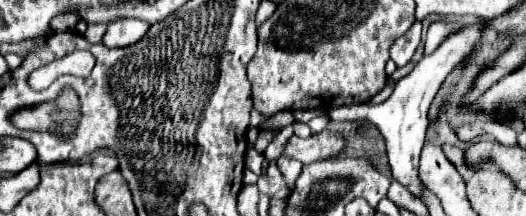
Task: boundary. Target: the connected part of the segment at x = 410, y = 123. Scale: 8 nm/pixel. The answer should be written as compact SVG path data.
M483 19L483 21L477 21L477 23L469 23L469 25L459 27L453 33L449 33L443 39L443 43L431 55L423 57L415 65L415 69L397 83L393 95L389 99L385 99L383 103L377 103L377 105L359 103L359 105L353 105L353 107L347 109L349 113L353 113L351 117L355 121L357 119L367 119L373 125L377 125L377 129L381 131L381 135L385 139L385 145L387 145L387 157L389 157L393 177L397 181L401 181L417 197L421 197L421 181L417 177L417 169L419 169L419 153L421 153L421 147L425 143L425 131L427 131L427 125L429 125L429 119L427 119L429 105L431 105L433 97L437 95L439 87L443 85L445 77L451 73L451 69L463 57L467 57L477 47L477 43L483 39L483 31L491 21L493 19Z

